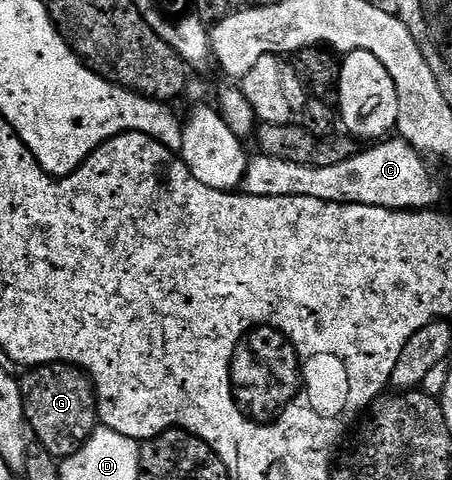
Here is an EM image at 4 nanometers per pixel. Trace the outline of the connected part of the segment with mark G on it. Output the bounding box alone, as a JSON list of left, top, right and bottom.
[20,363,99,459]

